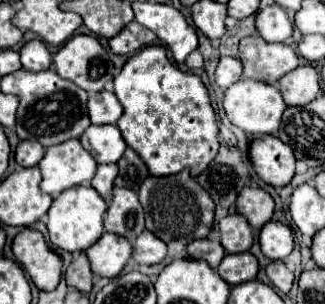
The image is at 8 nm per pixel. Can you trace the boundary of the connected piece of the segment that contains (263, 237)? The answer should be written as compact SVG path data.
M269 221L261 229L259 243L261 243L263 255L267 255L271 261L277 261L277 259L285 259L291 253L293 235L287 225L283 225L279 221Z

